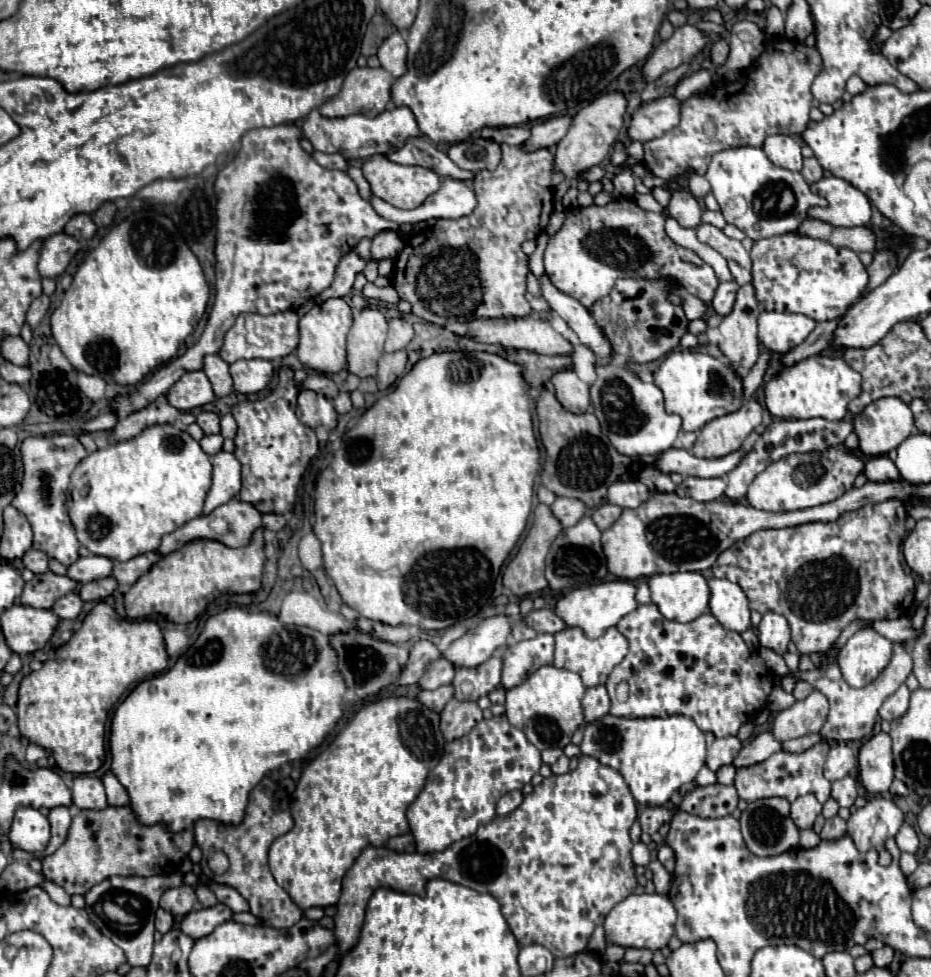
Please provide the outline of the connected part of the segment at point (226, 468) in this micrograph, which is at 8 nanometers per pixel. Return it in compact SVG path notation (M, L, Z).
M218 452L212 456L212 488L206 496L204 514L208 516L214 508L222 506L230 498L236 498L240 492L240 462L234 454Z

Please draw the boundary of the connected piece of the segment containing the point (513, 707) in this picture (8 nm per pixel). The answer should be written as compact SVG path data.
M546 664L538 668L534 674L530 674L520 686L506 692L506 716L510 724L520 728L538 750L564 748L566 744L570 744L572 734L584 722L582 712L584 692L586 688L578 674Z

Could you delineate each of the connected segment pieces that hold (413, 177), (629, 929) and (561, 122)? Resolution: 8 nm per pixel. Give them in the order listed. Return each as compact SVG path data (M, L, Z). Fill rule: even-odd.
M374 154L370 160L366 160L362 166L362 172L364 172L364 178L370 182L374 196L386 200L388 204L396 208L404 208L404 210L422 206L424 200L432 196L434 192L438 192L440 188L440 176L434 170L422 168L422 166L400 166L400 164L390 162L382 154Z
M630 894L626 900L622 900L618 906L610 910L606 916L604 928L612 942L624 946L624 948L648 948L648 950L660 950L664 948L670 938L674 936L674 922L676 922L676 910L668 896L662 894Z
M556 116L556 118L542 122L542 124L532 126L532 136L530 136L530 140L524 142L526 150L556 146L564 138L564 134L568 132L570 124L572 124L570 116Z

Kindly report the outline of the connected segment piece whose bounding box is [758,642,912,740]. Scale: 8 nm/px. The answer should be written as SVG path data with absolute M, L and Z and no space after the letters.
M894 642L892 660L890 660L890 664L882 670L882 674L880 674L874 682L870 682L868 686L858 688L858 690L852 688L852 686L848 686L848 684L844 682L838 664L820 666L820 668L810 670L810 672L790 672L788 666L784 664L784 658L782 658L780 654L770 652L768 648L762 648L762 646L758 648L758 654L762 656L762 660L766 662L766 666L768 666L774 674L778 674L778 676L782 676L782 674L794 674L794 676L798 676L800 680L806 680L808 684L812 684L816 690L820 690L820 692L828 698L828 702L830 702L830 714L828 714L826 724L824 724L822 730L820 730L820 734L822 734L824 740L862 740L862 738L872 736L872 728L874 728L874 722L876 722L876 718L878 718L878 708L882 706L882 702L884 702L890 694L894 694L894 692L900 688L900 684L906 682L908 674L912 672L912 656L910 656L910 650L908 650L904 644L900 644L900 642Z

